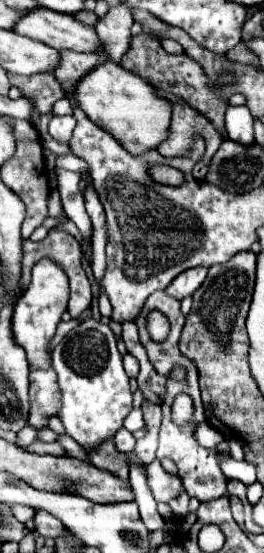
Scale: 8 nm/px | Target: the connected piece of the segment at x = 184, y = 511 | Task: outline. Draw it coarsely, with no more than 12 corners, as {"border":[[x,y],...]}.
{"border":[[186,491],[168,505],[174,515],[188,515]]}

